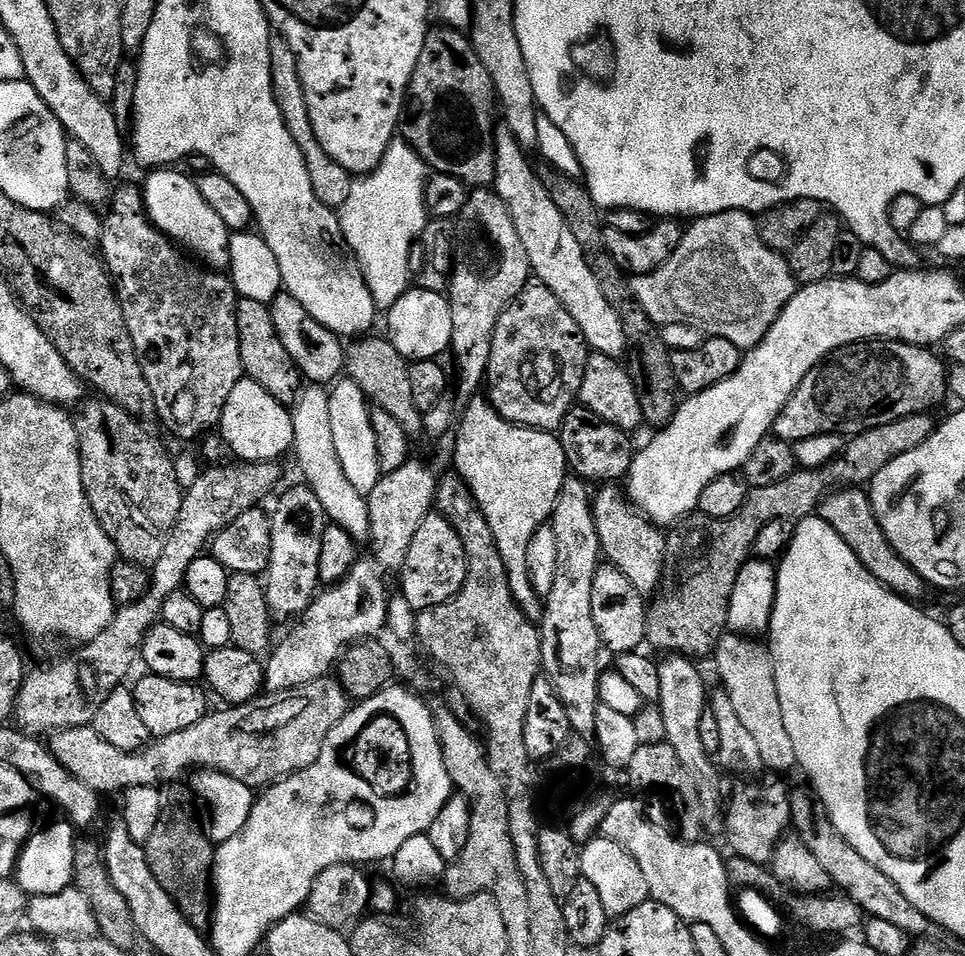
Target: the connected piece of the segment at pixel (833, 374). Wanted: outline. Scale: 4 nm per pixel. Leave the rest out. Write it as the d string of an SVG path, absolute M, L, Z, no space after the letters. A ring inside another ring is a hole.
M864 340L860 344L848 344L840 348L823 364L814 366L814 370L810 370L806 378L802 378L798 390L794 390L794 394L778 414L774 425L775 439L795 442L814 438L818 434L839 434L851 438L859 432L882 426L886 422L894 422L898 418L906 418L919 412L931 413L931 408L942 403L948 392L945 361L932 352L935 351L919 344L907 344L904 340Z

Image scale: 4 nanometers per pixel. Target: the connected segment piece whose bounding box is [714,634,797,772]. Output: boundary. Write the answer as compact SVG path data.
M735 634L724 635L714 653L716 672L720 675L719 683L729 695L739 721L755 739L765 769L768 772L788 772L791 768L797 767L794 742L790 742L790 733L787 732L786 722L782 719L782 702L778 702L772 653L760 643L761 641L756 638Z

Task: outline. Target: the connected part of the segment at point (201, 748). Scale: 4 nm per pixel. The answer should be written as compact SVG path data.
M323 678L310 682L285 695L277 704L268 704L265 708L257 706L228 706L225 712L209 711L202 722L194 722L179 734L170 734L170 738L162 738L149 743L147 748L140 752L127 752L118 750L118 746L110 746L110 742L102 742L102 738L95 728L67 728L64 732L57 732L51 737L50 747L54 758L82 782L82 786L90 786L90 790L107 794L117 792L123 794L130 788L156 788L160 785L180 782L193 770L207 770L221 772L245 784L253 790L263 790L270 784L293 776L296 772L306 770L322 754L322 742L326 742L330 730L346 718L350 707L350 697L341 686L339 679Z

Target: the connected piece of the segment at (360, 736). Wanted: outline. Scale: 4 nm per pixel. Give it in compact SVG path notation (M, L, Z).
M368 720L352 740L344 740L344 744L336 748L336 756L340 756L340 768L344 768L352 780L360 780L360 784L372 788L372 792L368 792L368 804L372 804L372 800L408 800L408 796L416 792L416 748L412 748L412 736L408 736L404 720Z

